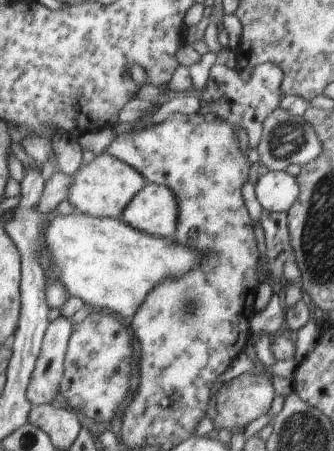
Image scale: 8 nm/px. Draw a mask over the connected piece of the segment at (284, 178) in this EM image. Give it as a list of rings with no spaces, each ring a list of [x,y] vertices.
[[[268,170],[254,184],[256,200],[268,212],[286,212],[298,199],[298,180],[285,170]]]

